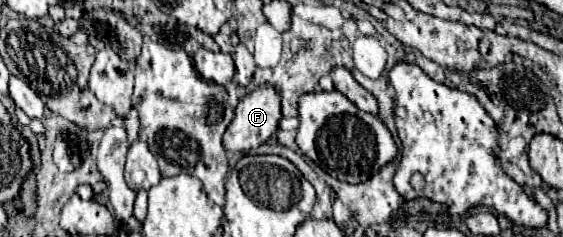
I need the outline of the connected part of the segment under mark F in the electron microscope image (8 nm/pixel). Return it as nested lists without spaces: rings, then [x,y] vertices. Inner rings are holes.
[[[258,87],[236,107],[236,115],[224,133],[224,147],[228,151],[254,151],[278,129],[280,97],[274,87]]]

